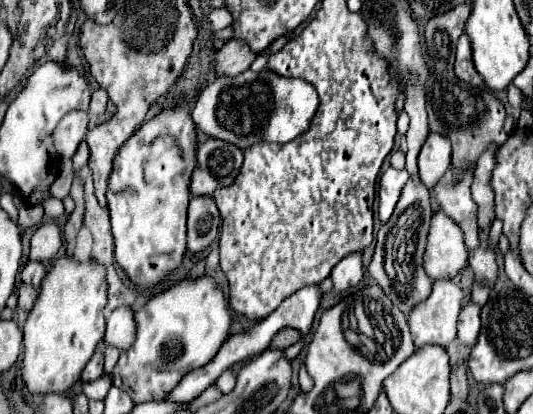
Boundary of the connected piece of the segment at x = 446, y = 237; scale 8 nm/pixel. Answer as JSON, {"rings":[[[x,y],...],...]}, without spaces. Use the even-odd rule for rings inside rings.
{"rings":[[[441,210],[435,212],[429,228],[425,250],[425,272],[435,280],[455,278],[467,266],[467,246],[463,244],[461,230]]]}

